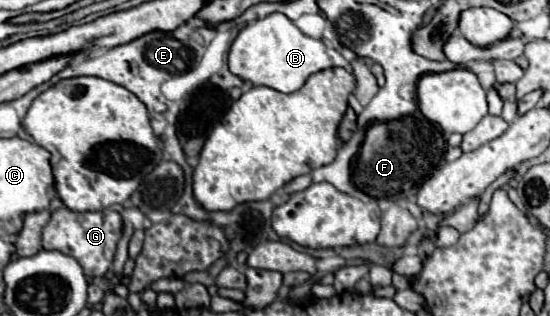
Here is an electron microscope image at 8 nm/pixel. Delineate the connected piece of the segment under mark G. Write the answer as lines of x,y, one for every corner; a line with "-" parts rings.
66,207
52,211
52,219
42,231
42,247
44,249
54,249
64,255
74,257
86,277
100,277
106,275
108,269
112,267
116,243
122,235
122,217
114,209
104,209
104,211
70,211

